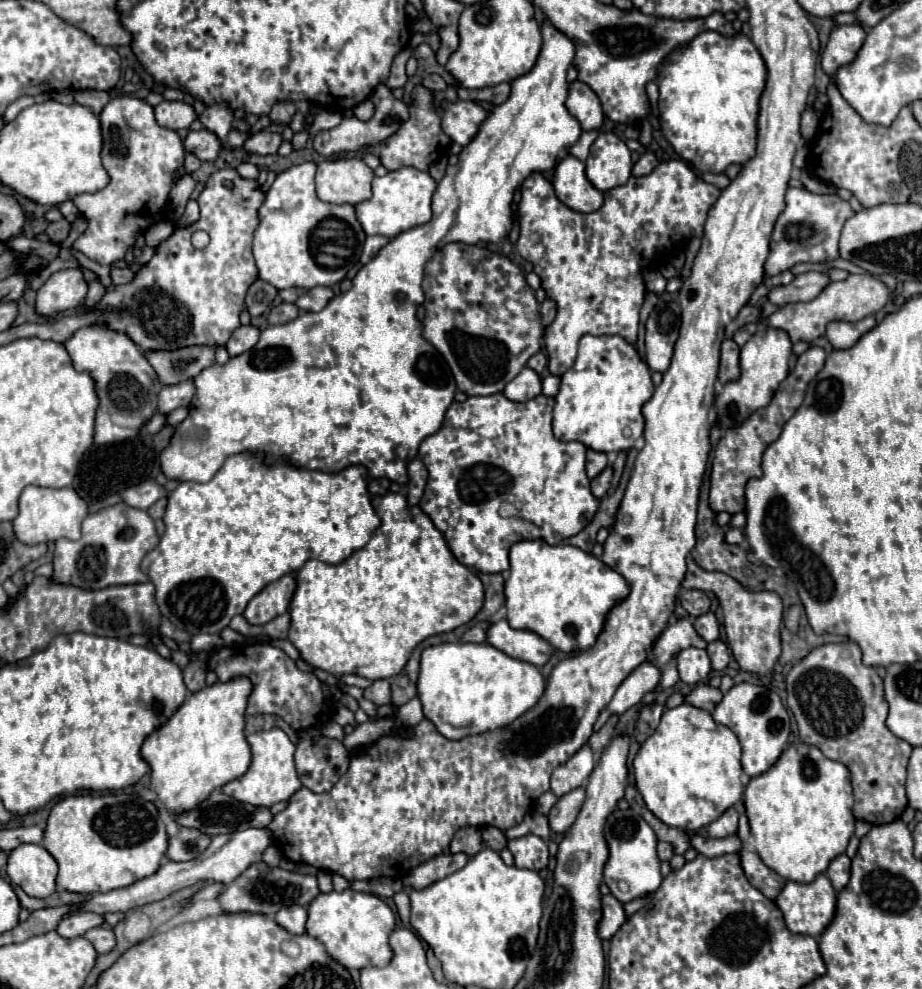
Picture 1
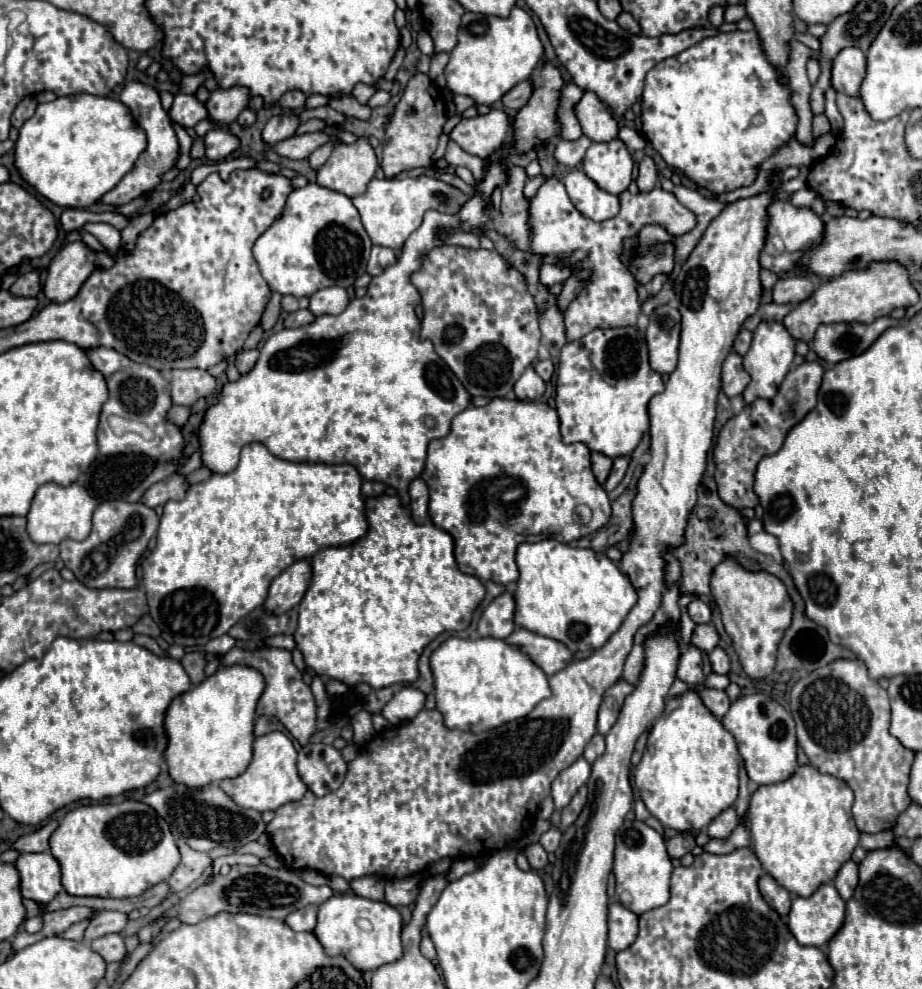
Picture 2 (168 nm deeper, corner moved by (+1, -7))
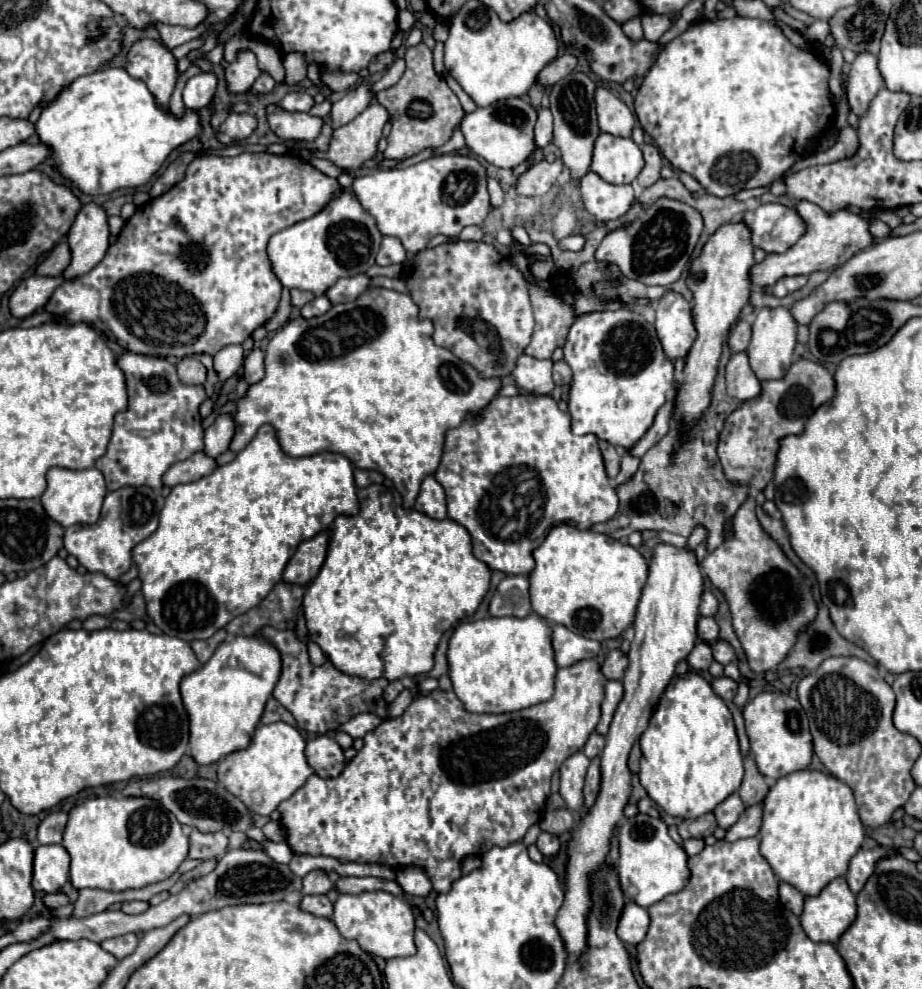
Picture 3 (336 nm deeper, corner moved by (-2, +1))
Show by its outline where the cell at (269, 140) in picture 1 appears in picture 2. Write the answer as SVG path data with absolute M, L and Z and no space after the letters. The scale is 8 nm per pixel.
M282 114L282 116L272 116L268 124L262 130L262 140L270 146L294 136L298 128L298 116L296 114Z

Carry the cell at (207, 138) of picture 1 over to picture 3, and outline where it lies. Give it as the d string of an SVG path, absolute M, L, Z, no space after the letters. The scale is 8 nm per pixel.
M229 114L229 118L219 126L217 138L223 144L245 140L257 128L257 118L253 114Z

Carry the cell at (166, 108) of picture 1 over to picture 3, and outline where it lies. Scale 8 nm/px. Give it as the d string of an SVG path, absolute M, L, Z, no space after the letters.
M201 72L187 80L183 88L183 102L191 110L201 110L207 106L217 90L217 76L215 72Z

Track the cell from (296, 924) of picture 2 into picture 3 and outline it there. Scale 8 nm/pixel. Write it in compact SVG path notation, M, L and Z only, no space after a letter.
M319 894L319 896L303 896L301 908L305 912L311 912L311 914L321 916L321 918L331 918L333 916L333 904L323 894Z

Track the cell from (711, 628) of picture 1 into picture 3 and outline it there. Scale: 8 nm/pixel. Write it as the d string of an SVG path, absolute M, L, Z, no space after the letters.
M701 616L697 622L697 632L699 632L699 640L703 642L715 642L719 638L719 626L713 618Z

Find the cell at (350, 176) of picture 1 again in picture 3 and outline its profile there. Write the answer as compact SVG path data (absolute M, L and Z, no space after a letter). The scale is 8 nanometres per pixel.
M375 102L357 118L333 130L327 158L345 170L357 170L377 152L381 130L389 120L387 110Z

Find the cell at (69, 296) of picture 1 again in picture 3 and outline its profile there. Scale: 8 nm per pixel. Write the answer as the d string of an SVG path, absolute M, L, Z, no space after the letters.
M85 204L71 226L67 242L73 252L73 260L65 270L65 278L73 278L89 272L101 262L109 248L109 224L107 212L99 204Z

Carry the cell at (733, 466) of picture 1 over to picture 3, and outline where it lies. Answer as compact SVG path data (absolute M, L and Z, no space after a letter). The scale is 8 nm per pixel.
M797 360L779 380L765 380L763 394L755 400L743 402L725 420L725 428L721 430L717 446L725 476L733 482L765 490L765 486L755 486L755 482L769 482L773 478L779 440L789 434L801 434L807 418L833 396L835 396L833 374L821 364L811 360Z

